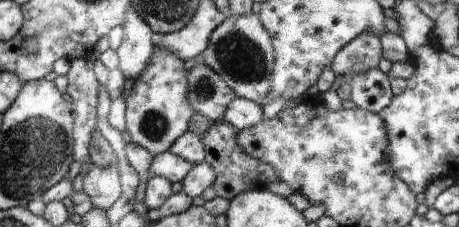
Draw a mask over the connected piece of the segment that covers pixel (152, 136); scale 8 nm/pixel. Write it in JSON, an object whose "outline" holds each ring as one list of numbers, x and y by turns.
{"outline":[[156,48,156,55,151,59,151,65,139,82,133,83,127,89,125,95,125,127,124,132,127,140,138,143,153,156,162,154,171,149,176,141,188,129,190,117,192,117,192,106,190,102,190,88,188,87,188,68,185,70,183,59,180,59,174,51]]}

